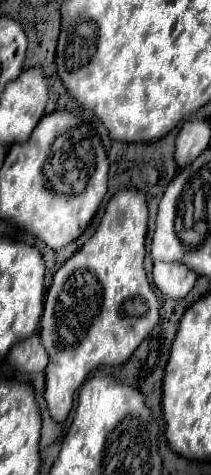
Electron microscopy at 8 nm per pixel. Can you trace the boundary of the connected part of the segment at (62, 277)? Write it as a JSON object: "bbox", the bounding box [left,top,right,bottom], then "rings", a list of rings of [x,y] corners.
{"bbox":[39,190,161,422],"rings":[[[119,190],[107,204],[107,210],[101,218],[101,224],[97,226],[95,234],[91,236],[91,240],[87,244],[83,244],[83,248],[79,252],[75,252],[55,274],[53,278],[53,284],[51,288],[47,290],[47,296],[45,296],[45,308],[43,308],[43,316],[41,316],[41,324],[39,324],[39,334],[43,338],[43,346],[47,348],[49,352],[49,364],[45,368],[45,400],[47,400],[47,408],[51,412],[51,418],[55,422],[65,422],[71,408],[73,408],[73,396],[75,392],[79,390],[79,386],[85,382],[85,378],[89,376],[89,372],[93,372],[97,366],[121,366],[129,360],[129,356],[135,352],[135,348],[145,340],[145,336],[153,330],[153,326],[159,322],[159,310],[161,310],[161,304],[147,280],[147,274],[145,274],[145,268],[143,268],[143,258],[145,258],[145,234],[147,234],[147,202],[145,202],[145,196],[139,192],[139,190]]]}

